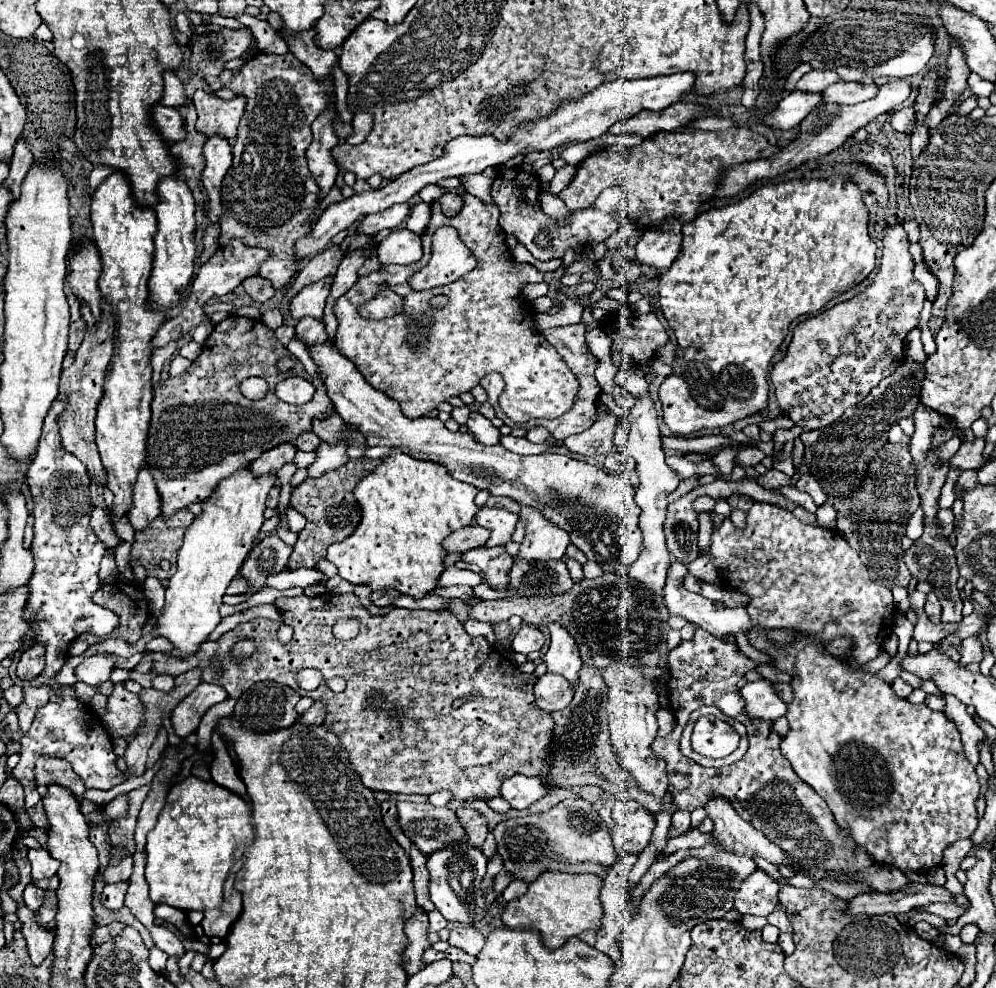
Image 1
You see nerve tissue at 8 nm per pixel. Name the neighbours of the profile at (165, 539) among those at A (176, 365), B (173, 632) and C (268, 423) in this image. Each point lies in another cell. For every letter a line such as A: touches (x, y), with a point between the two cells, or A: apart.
A: apart
B: touches (181, 546)
C: touches (173, 514)

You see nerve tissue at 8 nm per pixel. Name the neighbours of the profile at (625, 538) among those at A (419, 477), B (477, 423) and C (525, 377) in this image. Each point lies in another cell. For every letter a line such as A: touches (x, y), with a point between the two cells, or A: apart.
A: touches (438, 464)
B: touches (481, 442)
C: touches (373, 386)

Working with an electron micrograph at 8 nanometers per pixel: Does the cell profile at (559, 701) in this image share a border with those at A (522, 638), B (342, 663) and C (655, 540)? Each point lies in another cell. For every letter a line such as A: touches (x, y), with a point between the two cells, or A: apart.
A: apart
B: touches (535, 699)
C: apart

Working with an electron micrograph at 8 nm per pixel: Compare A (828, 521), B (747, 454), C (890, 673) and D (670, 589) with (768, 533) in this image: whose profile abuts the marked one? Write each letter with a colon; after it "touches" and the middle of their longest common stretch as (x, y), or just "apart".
A: touches (827, 528)
B: apart
C: touches (882, 678)
D: touches (750, 620)

